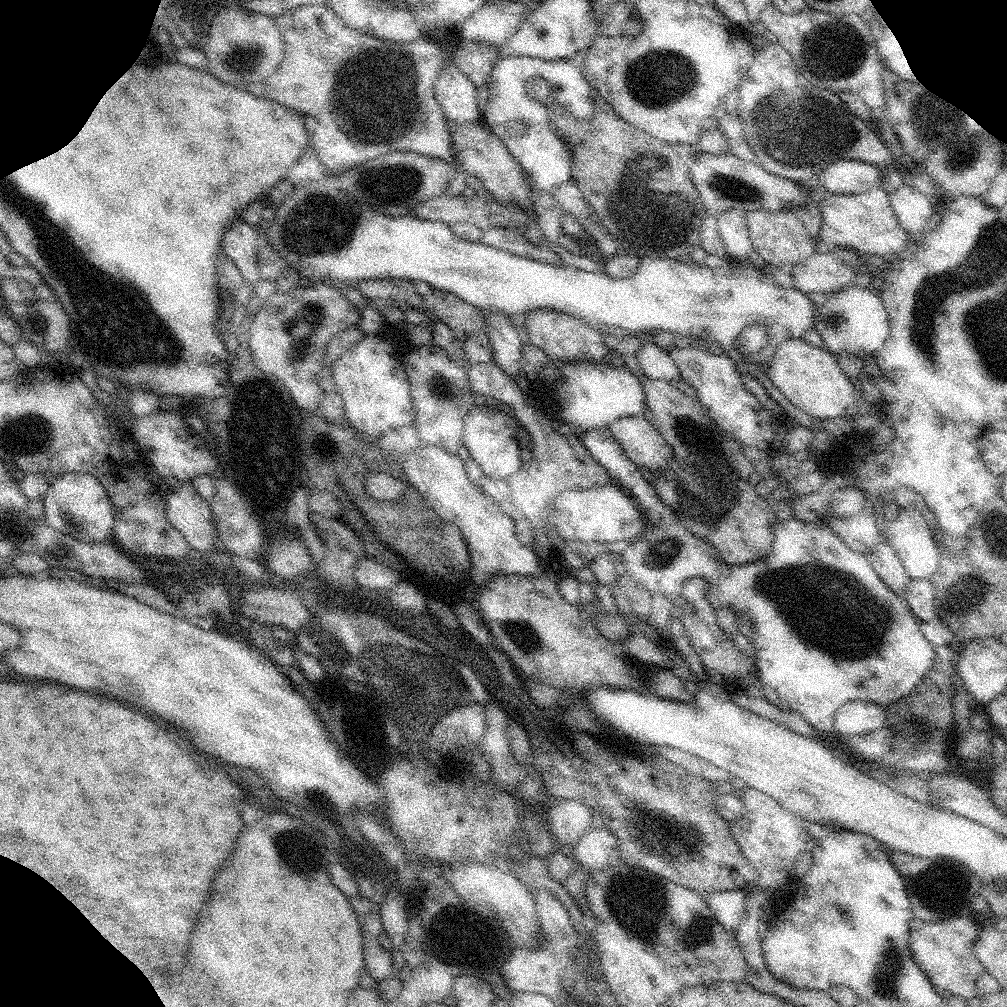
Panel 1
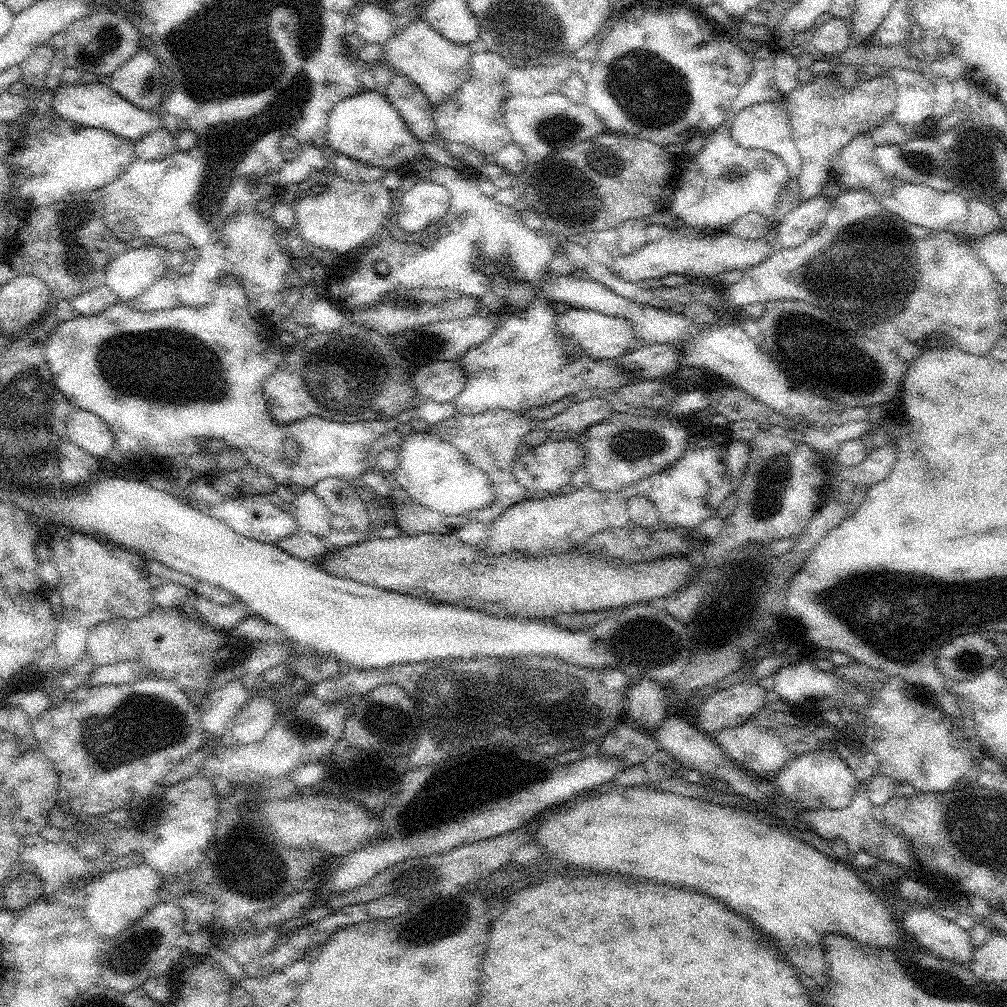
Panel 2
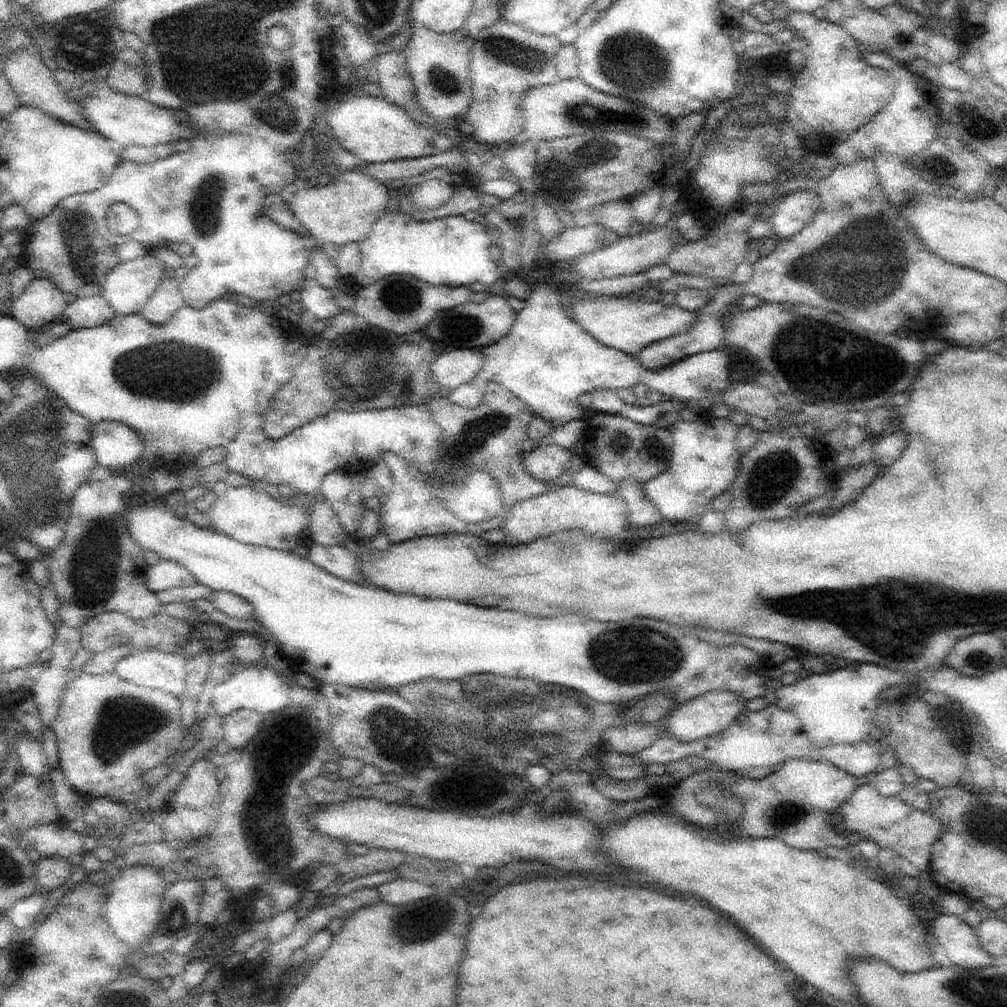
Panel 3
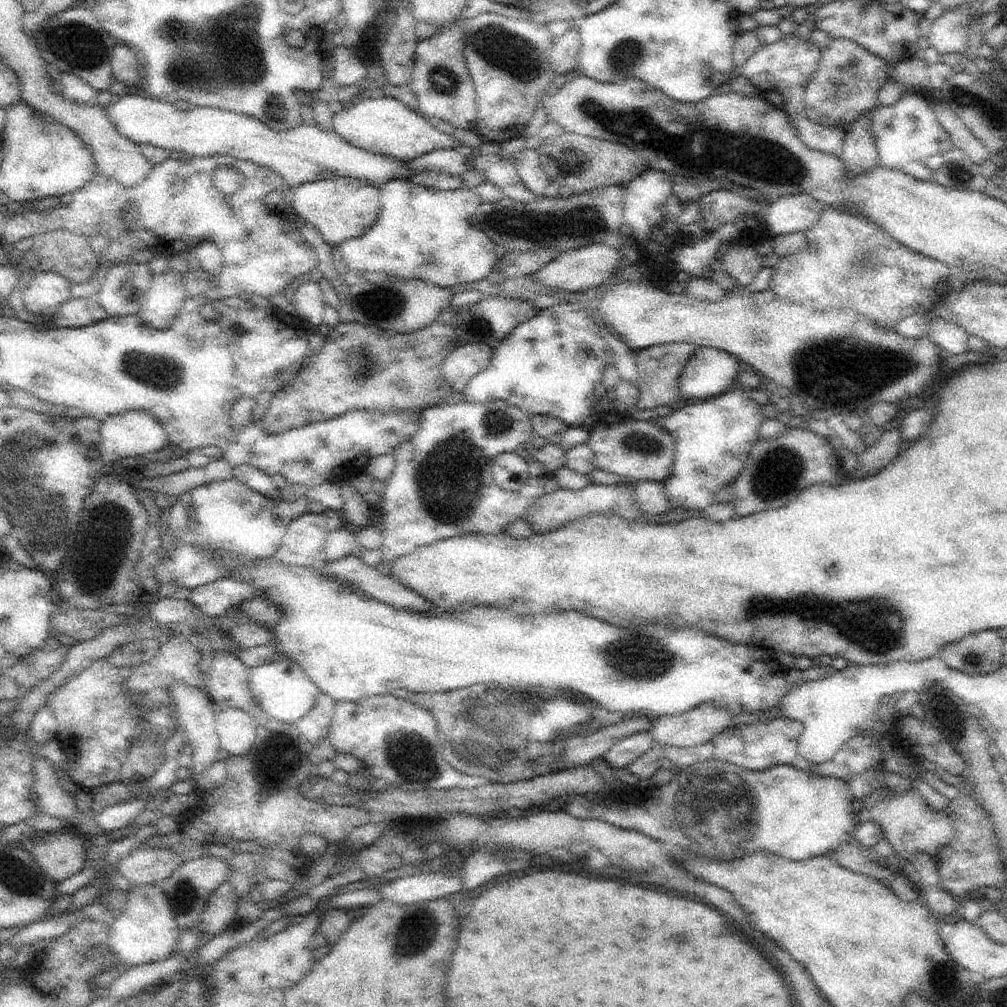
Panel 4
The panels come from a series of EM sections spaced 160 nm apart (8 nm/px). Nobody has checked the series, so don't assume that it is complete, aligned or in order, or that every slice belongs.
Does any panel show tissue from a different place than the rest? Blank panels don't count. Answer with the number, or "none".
none

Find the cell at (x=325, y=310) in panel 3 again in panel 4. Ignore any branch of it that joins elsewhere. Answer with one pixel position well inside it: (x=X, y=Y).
(x=309, y=299)

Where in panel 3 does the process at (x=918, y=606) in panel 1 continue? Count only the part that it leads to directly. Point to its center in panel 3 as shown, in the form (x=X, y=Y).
(x=93, y=312)

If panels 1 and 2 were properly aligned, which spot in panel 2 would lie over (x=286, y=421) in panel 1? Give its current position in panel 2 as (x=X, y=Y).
(x=729, y=574)

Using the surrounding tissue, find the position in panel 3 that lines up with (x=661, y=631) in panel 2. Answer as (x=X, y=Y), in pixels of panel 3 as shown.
(x=648, y=636)

